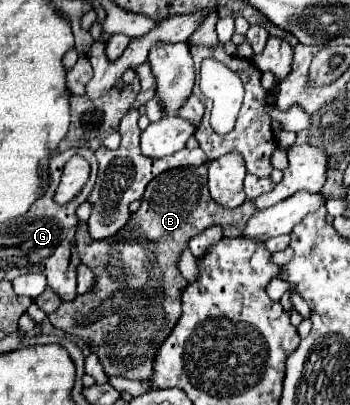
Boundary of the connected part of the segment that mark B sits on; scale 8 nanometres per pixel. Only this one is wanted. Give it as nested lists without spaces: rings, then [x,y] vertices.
[[[207,164],[173,168],[169,172],[163,172],[161,176],[157,176],[149,182],[149,186],[145,188],[145,194],[141,198],[139,210],[129,218],[129,222],[115,236],[105,238],[105,240],[93,240],[89,236],[85,222],[77,228],[75,244],[77,244],[81,262],[93,270],[97,282],[91,292],[81,294],[71,302],[61,304],[49,316],[51,324],[69,334],[81,336],[87,344],[91,344],[95,354],[99,354],[99,360],[101,360],[107,376],[149,380],[153,352],[157,352],[157,344],[161,344],[161,340],[165,340],[165,336],[171,332],[173,324],[177,322],[177,316],[181,316],[181,292],[183,292],[187,280],[181,276],[181,272],[175,268],[175,264],[177,264],[181,250],[187,246],[187,240],[211,224],[223,224],[223,236],[229,236],[229,238],[241,236],[249,218],[255,212],[257,212],[257,206],[253,200],[245,200],[235,210],[225,210],[225,208],[217,206],[207,188]]]

